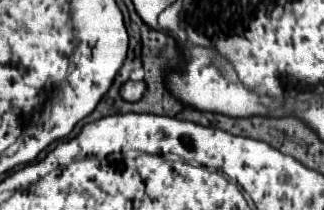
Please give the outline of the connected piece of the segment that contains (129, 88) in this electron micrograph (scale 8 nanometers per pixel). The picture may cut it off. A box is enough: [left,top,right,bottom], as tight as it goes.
[121,81,145,101]

